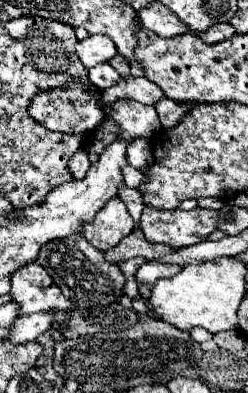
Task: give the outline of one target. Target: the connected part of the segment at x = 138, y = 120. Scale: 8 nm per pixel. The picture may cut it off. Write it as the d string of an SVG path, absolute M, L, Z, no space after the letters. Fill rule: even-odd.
M121 99L115 101L109 113L119 125L121 139L137 139L137 137L153 137L161 125L153 105L143 105L137 101Z

